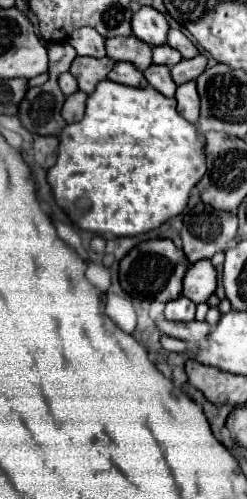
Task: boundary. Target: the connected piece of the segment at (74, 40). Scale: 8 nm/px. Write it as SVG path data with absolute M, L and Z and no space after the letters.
M81 27L81 29L71 31L67 37L67 43L77 51L77 55L105 57L105 39L89 27Z

